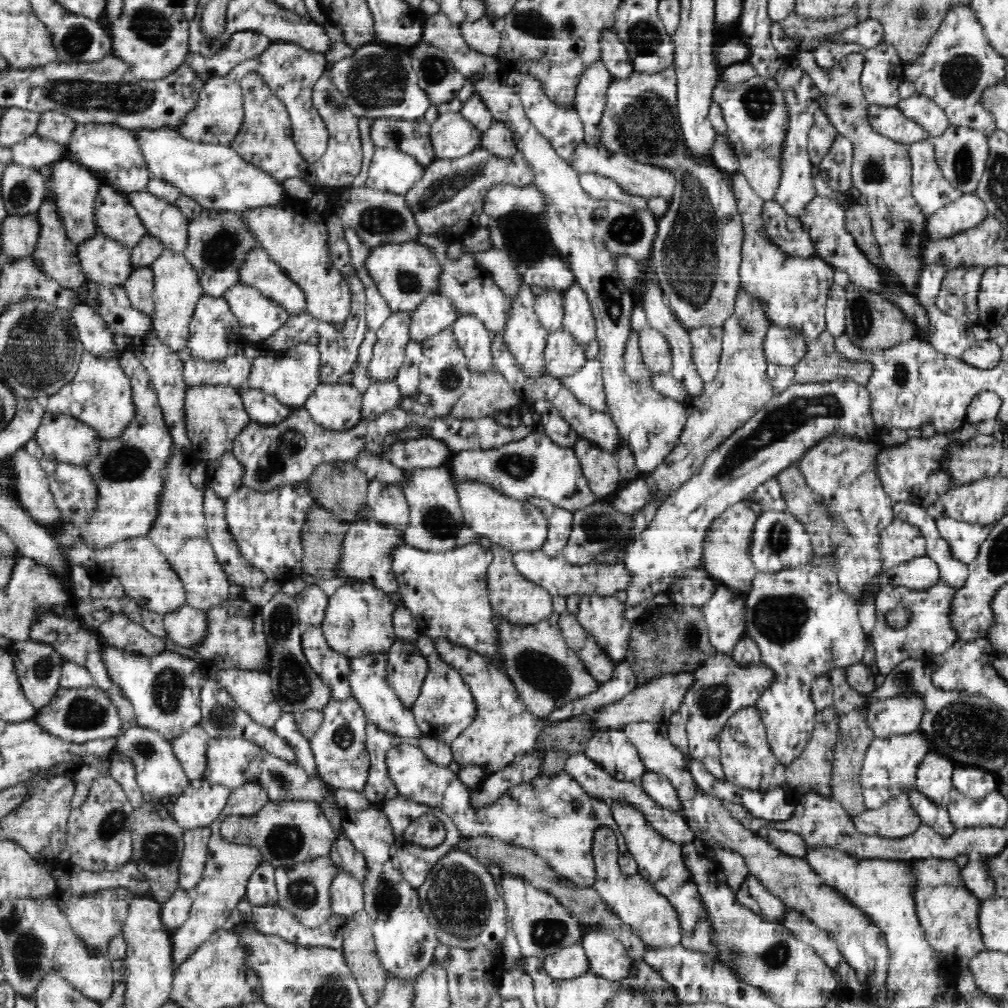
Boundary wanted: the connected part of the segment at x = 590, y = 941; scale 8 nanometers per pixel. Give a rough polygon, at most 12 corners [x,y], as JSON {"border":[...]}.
{"border":[[584,930],[589,970],[612,982],[634,959],[612,933]]}

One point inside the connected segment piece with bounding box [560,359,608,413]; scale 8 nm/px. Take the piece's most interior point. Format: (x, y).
(586, 385)

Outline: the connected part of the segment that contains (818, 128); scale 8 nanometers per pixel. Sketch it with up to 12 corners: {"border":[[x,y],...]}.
{"border":[[818,108],[808,132],[809,157],[818,165],[836,135],[824,111]]}

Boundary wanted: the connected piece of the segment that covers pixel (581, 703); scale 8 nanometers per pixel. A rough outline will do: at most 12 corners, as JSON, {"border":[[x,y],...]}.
{"border":[[625,659],[610,681],[554,710],[552,724],[618,702],[637,686]]}

